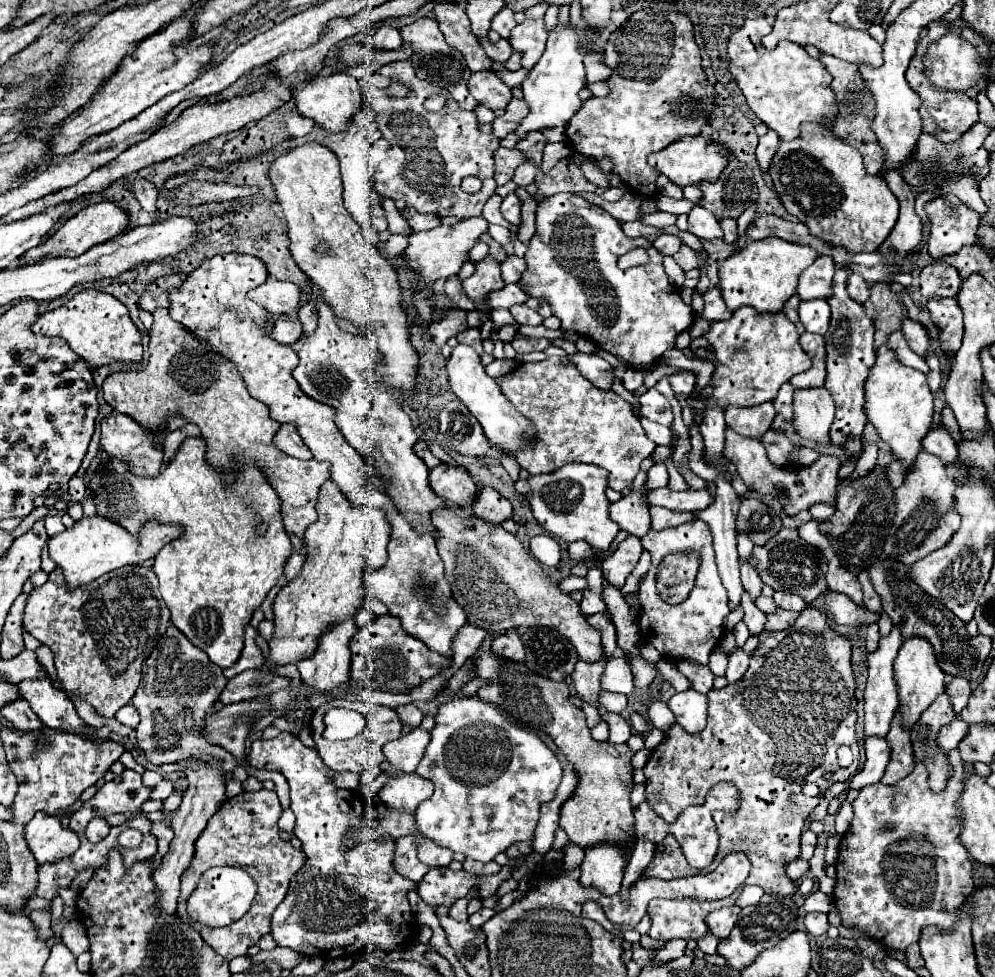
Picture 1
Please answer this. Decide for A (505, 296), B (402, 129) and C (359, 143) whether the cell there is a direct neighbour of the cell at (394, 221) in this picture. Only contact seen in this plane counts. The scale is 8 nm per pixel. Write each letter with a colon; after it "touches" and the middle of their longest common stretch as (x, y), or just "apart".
A: apart
B: touches (391, 200)
C: touches (385, 213)

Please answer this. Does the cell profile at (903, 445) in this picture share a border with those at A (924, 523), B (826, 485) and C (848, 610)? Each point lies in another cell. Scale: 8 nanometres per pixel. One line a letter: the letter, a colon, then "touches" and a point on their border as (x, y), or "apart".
A: touches (914, 462)
B: apart
C: apart

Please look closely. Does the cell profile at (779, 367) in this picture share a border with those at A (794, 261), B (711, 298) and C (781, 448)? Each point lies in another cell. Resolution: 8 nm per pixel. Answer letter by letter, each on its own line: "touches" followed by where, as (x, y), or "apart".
A: touches (757, 310)
B: touches (723, 320)
C: apart

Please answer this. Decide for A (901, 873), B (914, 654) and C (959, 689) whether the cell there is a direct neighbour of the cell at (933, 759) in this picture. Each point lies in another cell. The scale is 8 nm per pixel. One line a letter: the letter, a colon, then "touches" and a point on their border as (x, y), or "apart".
A: touches (926, 775)
B: touches (925, 709)
C: touches (950, 703)

